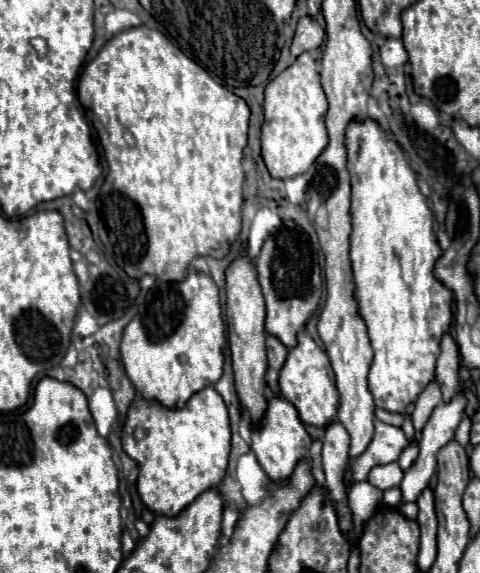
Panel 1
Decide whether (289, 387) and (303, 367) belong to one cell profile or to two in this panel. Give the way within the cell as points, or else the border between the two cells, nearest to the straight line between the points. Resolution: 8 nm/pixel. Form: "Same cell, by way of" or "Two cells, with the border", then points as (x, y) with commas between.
Same cell, by way of (287, 386), (284, 379)

